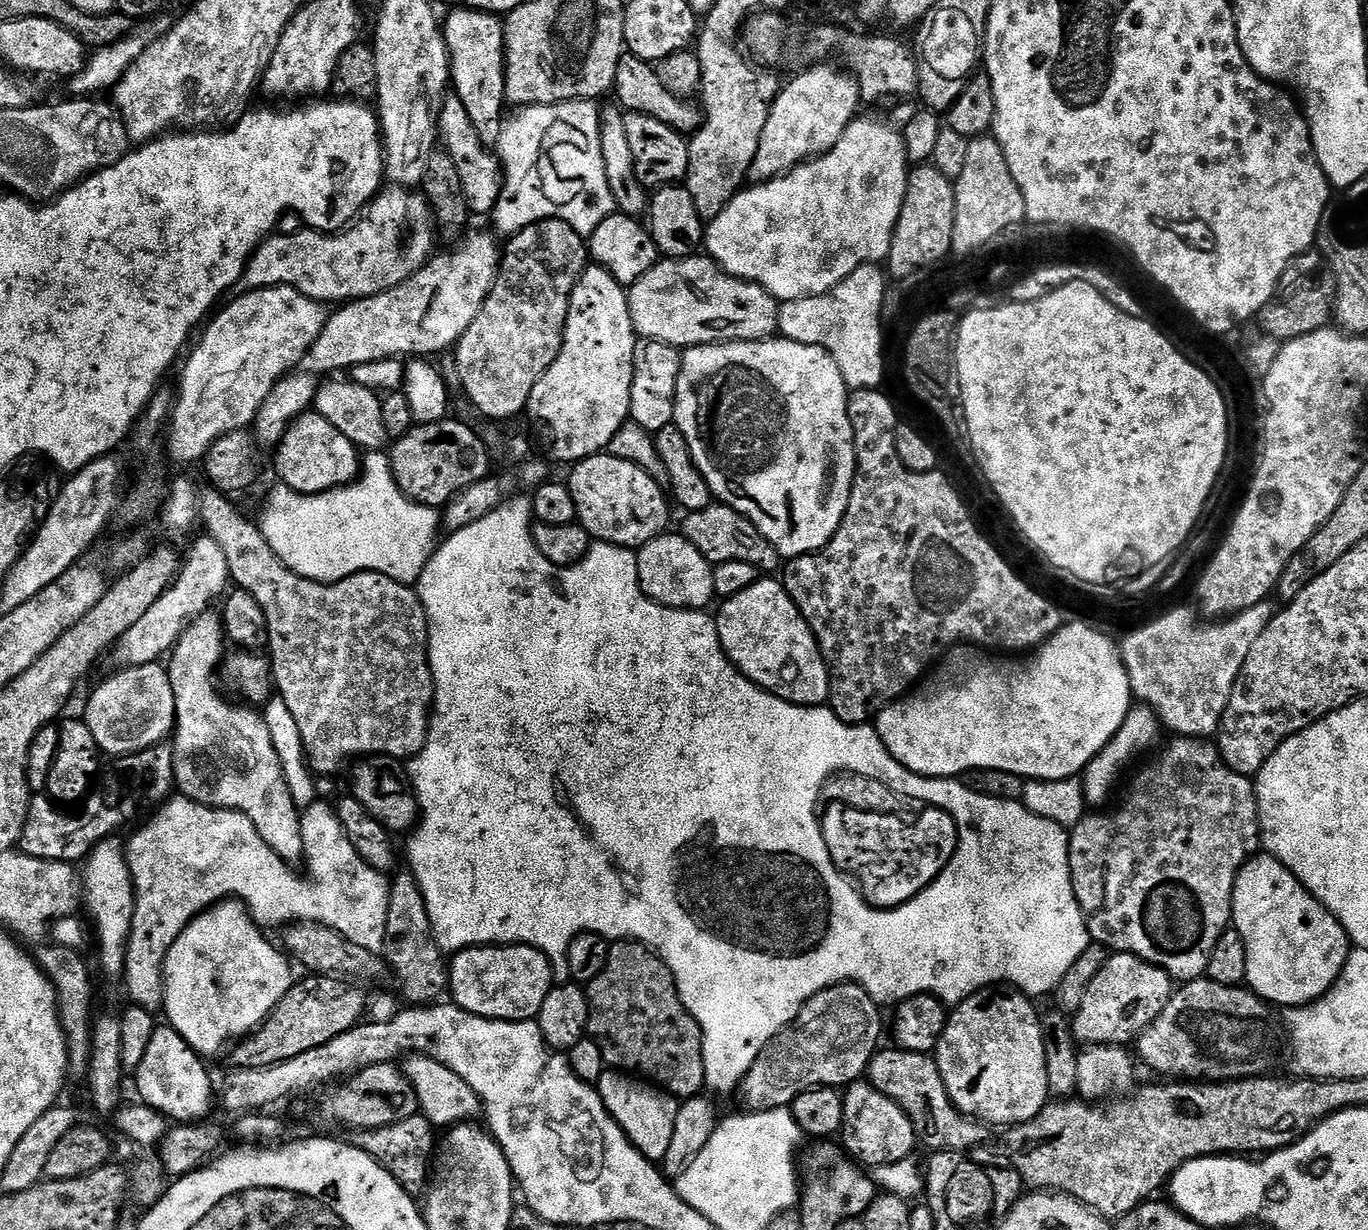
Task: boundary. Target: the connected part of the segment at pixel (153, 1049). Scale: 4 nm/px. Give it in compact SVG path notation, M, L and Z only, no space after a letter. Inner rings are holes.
M171 1026L157 1027L150 1046L146 1046L146 1058L134 1074L139 1099L155 1112L161 1112L172 1122L200 1122L214 1104L212 1080L204 1069L205 1061L176 1033Z

